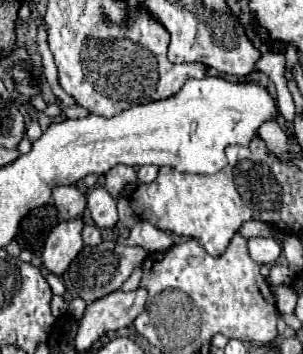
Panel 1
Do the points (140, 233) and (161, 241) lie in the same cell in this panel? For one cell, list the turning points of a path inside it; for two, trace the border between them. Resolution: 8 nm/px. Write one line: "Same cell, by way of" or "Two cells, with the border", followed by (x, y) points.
Same cell, by way of (151, 240)

